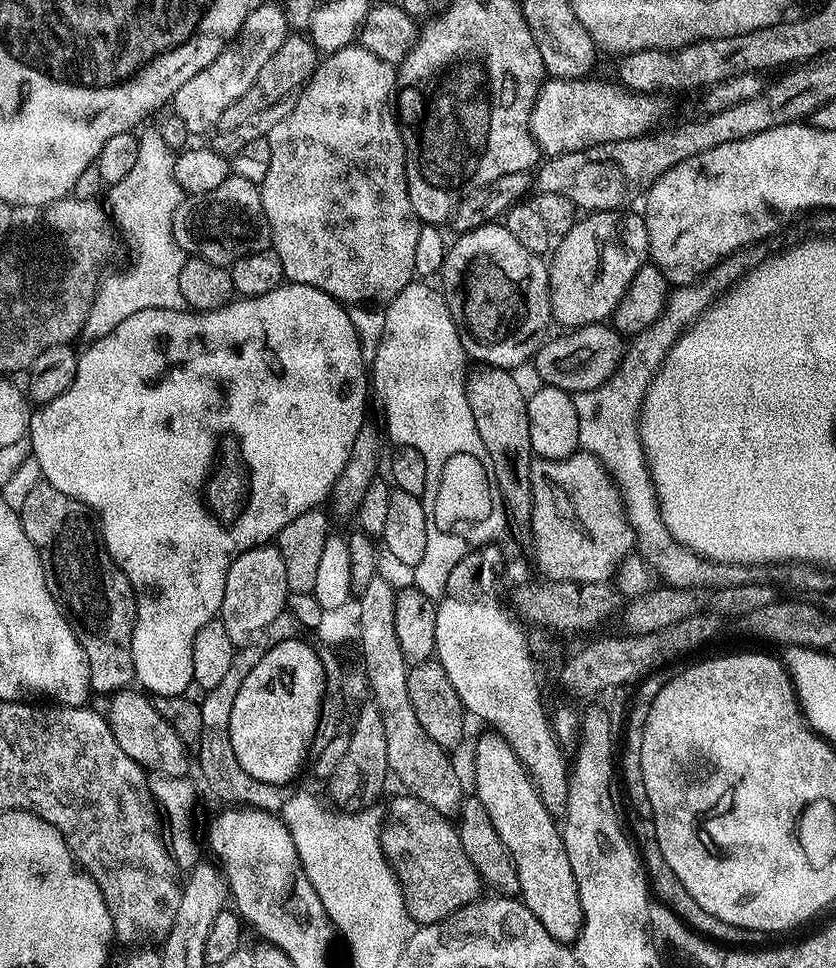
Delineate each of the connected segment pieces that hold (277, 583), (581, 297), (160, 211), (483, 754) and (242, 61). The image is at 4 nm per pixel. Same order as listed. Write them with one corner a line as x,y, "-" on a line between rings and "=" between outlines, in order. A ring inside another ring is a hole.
263,544
261,548
251,548
246,554
234,558
226,574
226,594
222,594
218,617
230,633
230,642
234,642
237,649
255,645
255,640
263,637
269,626
287,609
288,593
286,566
282,563
279,548
=
617,210
615,212
588,212
581,215
574,226
570,226
570,230
565,236
559,237
555,241
554,247
551,249
550,257
547,261
548,265
548,289
550,290
550,306
552,307
552,319
557,325
561,324
561,329
571,330
573,328
581,328
587,324
602,324
611,317
614,309
618,306
618,302
622,298
622,294
626,294
626,290
630,286
630,282
634,278
634,274
638,274
638,270
649,259
648,254
648,235
646,234
646,226
644,225
643,215
636,210
=
145,127
139,133
138,142
138,162
134,162
134,170
122,178
122,182
111,185
107,189
110,204
111,215
119,224
119,227
129,232
136,239
136,265
129,272
122,276
105,279
96,290
96,300
90,306
90,314
84,323
82,333
85,341
91,342
110,334
118,322
125,318
130,318
130,314
138,314
138,310
182,310
188,308
186,298
182,298
182,290
178,290
178,274
182,274
182,266
186,259
186,254
174,242
172,233
172,215
178,210
178,206
184,200
186,193
181,190
178,184
178,178
174,176
174,162
176,156
174,150
163,141
162,134
155,127
=
487,734
476,744
476,788
474,794
486,806
486,814
490,814
490,822
494,822
494,830
498,830
498,838
511,854
512,861
520,883
519,899
531,910
534,918
546,926
546,934
557,940
559,944
571,945
580,936
580,928
584,925
582,902
578,898
578,882
574,882
574,870
570,870
570,858
566,858
566,846
557,821
542,806
542,798
538,798
536,788
528,771
518,762
514,750
501,736
=
261,2
249,14
246,22
242,22
236,39
222,49
218,58
214,58
214,62
210,62
210,66
198,70
198,74
194,74
194,78
190,78
190,82
185,82
175,92
170,101
171,111
186,122
186,129
191,134
208,131
211,133
219,125
226,106
238,102
238,98
242,98
246,94
246,90
250,90
250,86
254,86
254,78
258,78
262,66
266,66
266,62
270,62
274,50
278,50
278,46
282,46
282,42
289,34
290,29
283,7
279,3

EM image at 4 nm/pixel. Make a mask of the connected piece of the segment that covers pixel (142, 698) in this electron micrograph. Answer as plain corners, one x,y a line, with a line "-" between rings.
129,686
121,691
111,693
106,711
106,719
110,730
114,734
114,742
134,758
149,773
157,776
178,778
187,777
189,749
174,734
174,729
166,723
166,718
158,714
155,703
143,691

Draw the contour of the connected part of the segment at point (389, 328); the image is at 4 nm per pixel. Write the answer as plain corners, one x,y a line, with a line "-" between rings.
430,283
407,284
393,300
387,301
385,308
388,309
382,312
384,339
378,342
377,356
370,363
370,376
374,381
375,395
377,392
384,399
384,418
388,422
387,439
392,439
396,446
423,446
424,461
428,469
422,499
425,507
430,508
435,493
435,467
443,464
445,456
473,452
484,457
488,451
482,438
474,434
474,414
470,414
470,402
464,389
464,382
470,371
470,357
462,346
443,291
439,287
431,288
428,284

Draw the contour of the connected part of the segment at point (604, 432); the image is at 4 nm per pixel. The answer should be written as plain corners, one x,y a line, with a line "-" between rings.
757,242
746,248
739,248
737,252
732,252
718,261
694,282
675,285
668,293
668,301
659,318
650,326
646,326
646,330
627,341
624,357
620,359
615,374
602,386
575,393
574,396
578,410
580,448
591,456
597,456
601,466
612,475
616,489
620,492
620,501
624,503
628,525
636,535
635,551
647,562
649,569
659,579
661,576
664,579
661,581
670,588
733,588
746,586
757,579
755,567
743,564
713,564
711,560
705,560
703,556
682,546
672,537
670,530
666,530
666,522
662,522
660,504
656,501
652,475
648,473
648,463
644,461
639,422
640,407
644,404
646,390
681,332
691,328
693,322
751,268
757,268
769,255
768,246
767,243

